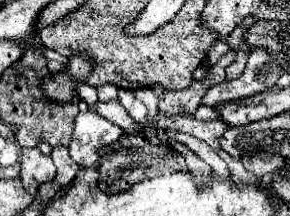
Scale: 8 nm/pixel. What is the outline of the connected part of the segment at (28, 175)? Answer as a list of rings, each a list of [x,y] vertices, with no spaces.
[[[22,148],[20,163],[20,180],[23,188],[30,194],[35,194],[35,186],[50,182],[56,176],[52,158],[42,154],[38,148]]]

